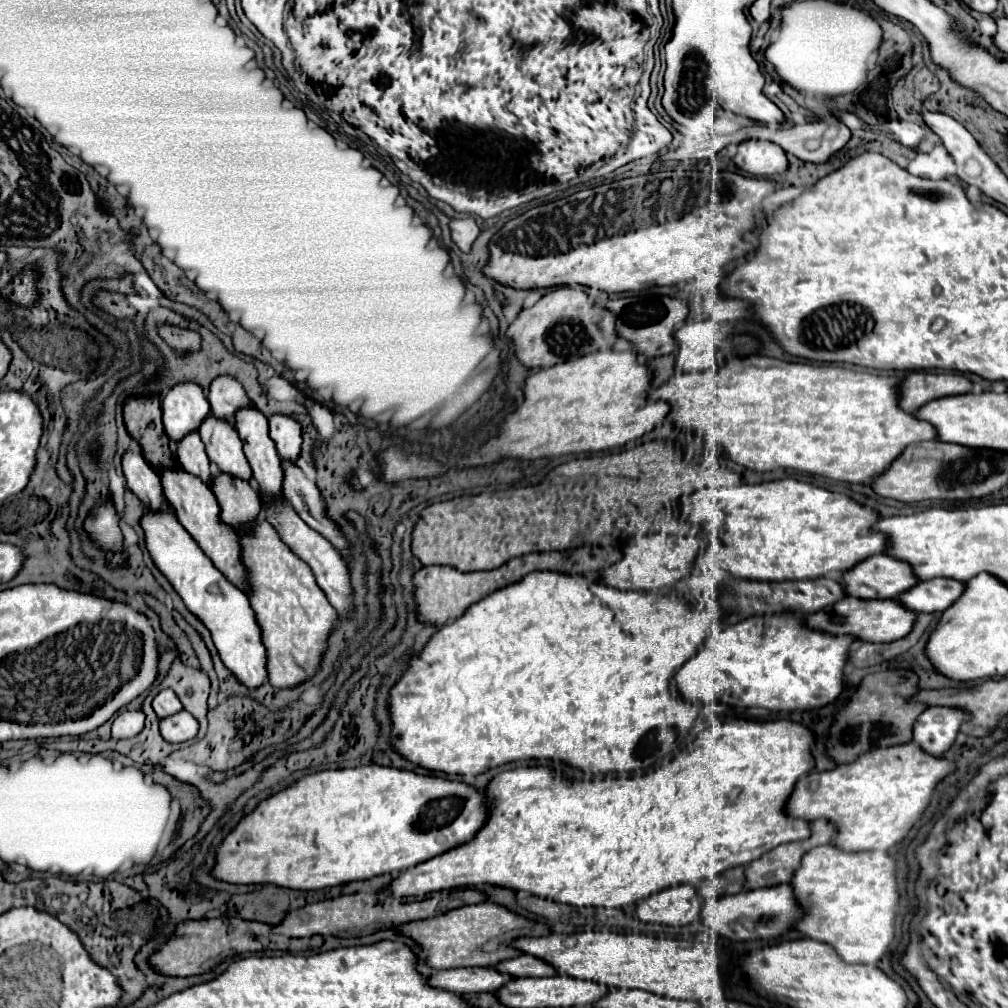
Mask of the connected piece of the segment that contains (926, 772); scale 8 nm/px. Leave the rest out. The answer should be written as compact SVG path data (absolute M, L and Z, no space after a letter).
M900 744L884 750L872 750L862 754L850 764L836 766L826 772L814 772L800 782L796 782L792 796L786 802L786 814L792 818L800 818L806 822L812 822L816 818L828 818L832 824L836 824L836 834L832 838L832 844L840 850L852 850L852 852L862 852L862 850L888 850L890 846L898 844L906 832L912 828L914 820L920 818L924 808L930 802L930 796L934 792L934 786L954 770L954 764L934 758L930 754L924 754L920 746L912 744Z

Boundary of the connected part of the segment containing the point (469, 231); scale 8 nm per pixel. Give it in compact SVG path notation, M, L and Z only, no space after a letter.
M474 218L450 220L450 236L452 236L452 242L460 248L460 252L470 252L470 246L478 234L480 234L480 228L476 226Z

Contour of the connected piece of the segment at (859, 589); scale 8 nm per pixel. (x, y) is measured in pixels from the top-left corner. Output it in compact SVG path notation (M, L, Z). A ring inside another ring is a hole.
M886 554L870 556L842 574L844 594L862 600L892 600L914 584L918 582L908 564Z

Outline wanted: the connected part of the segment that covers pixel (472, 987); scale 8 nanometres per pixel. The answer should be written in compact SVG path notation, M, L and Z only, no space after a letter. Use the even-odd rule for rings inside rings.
M454 968L454 970L436 970L436 972L430 972L430 976L428 976L428 984L430 984L432 988L446 990L446 992L454 992L454 994L492 992L492 990L498 990L506 980L512 980L512 978L504 978L504 974L496 974L496 970L492 970L492 968Z

